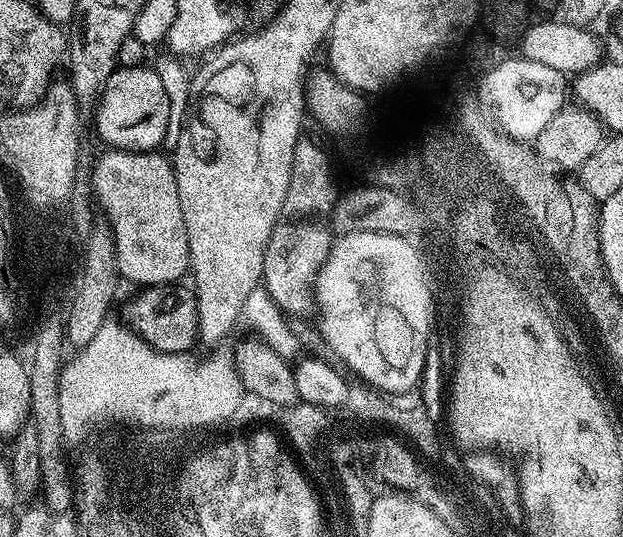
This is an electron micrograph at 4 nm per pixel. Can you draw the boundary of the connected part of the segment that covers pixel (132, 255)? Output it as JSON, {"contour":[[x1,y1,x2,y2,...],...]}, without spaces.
{"contour":[[120,148,114,150,103,150,103,153,95,160,95,165,90,165,90,188,93,193,94,203,98,211,107,212,109,231,115,241,115,262,118,268,118,275,125,281,132,280,138,286,171,286,184,275,188,275,191,266,191,255,189,254,189,242,187,241,187,231,185,230,185,218,181,214,181,198,177,198,177,178,175,177,175,166,170,159,162,156,162,151,154,152,126,152]]}

